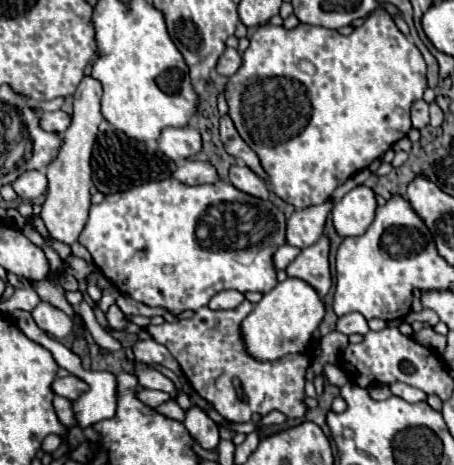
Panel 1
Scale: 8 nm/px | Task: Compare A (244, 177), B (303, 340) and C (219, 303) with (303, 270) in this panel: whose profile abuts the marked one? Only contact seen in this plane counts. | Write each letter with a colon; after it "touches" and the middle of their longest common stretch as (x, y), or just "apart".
A: apart
B: touches (308, 284)
C: apart

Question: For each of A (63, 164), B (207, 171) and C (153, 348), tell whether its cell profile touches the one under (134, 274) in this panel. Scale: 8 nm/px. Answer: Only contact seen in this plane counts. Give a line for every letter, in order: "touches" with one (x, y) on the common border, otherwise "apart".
A: touches (85, 223)
B: touches (193, 185)
C: apart

